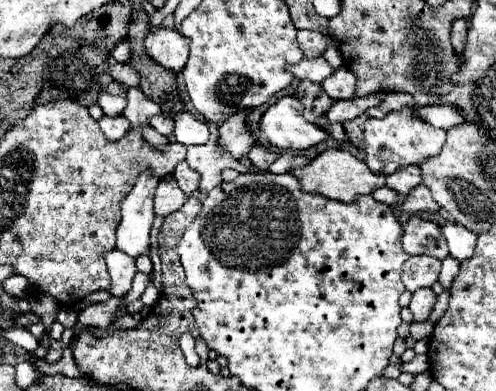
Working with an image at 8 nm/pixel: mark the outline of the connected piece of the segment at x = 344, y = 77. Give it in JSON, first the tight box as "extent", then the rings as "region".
{"extent":[322,67,356,101],"region":[[[340,67],[328,79],[322,81],[322,87],[328,93],[328,97],[332,97],[334,101],[350,99],[350,97],[354,97],[356,77],[354,77],[354,73],[348,67]]]}

